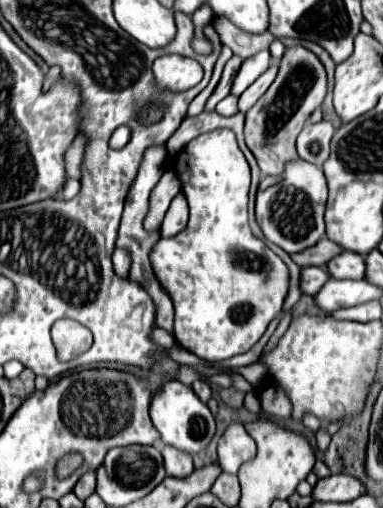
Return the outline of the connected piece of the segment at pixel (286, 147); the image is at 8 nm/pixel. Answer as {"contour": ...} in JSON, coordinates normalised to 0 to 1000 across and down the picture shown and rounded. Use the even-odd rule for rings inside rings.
{"contour":[[[791,89],[744,96],[728,144],[697,183],[645,219],[640,234],[640,281],[666,305],[681,344],[728,348],[744,337],[749,317],[775,313],[770,274],[786,262],[807,226],[838,211],[854,187],[854,144],[833,112]]]}

